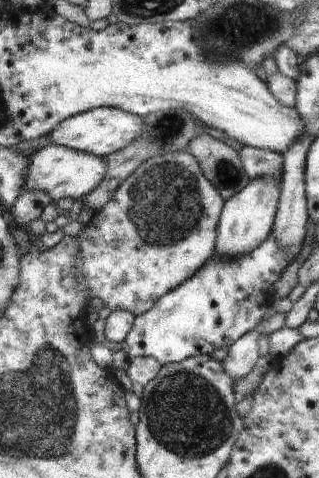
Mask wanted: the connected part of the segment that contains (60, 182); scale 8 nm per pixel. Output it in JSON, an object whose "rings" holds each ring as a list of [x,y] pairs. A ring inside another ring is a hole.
{"rings":[[[53,144],[37,150],[28,158],[30,167],[26,173],[25,189],[35,193],[47,193],[52,202],[65,197],[75,200],[84,198],[99,186],[107,167],[106,160],[102,157]]]}

